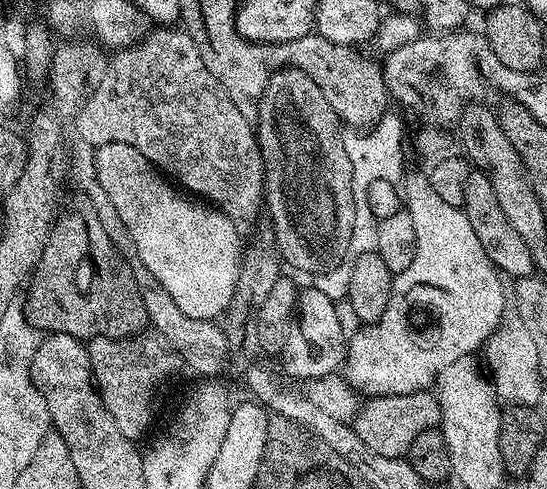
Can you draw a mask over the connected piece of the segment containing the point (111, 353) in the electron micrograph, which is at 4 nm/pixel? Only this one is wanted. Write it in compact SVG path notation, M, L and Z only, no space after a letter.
M155 331L137 333L134 337L123 339L93 336L87 342L87 346L92 364L92 380L105 411L114 419L114 423L118 423L118 431L122 431L122 435L126 435L128 441L139 442L139 437L152 425L152 416L156 413L156 392L163 381L168 381L175 375L176 368L181 368L180 357L172 344Z

